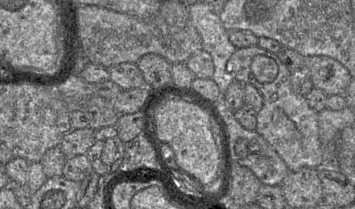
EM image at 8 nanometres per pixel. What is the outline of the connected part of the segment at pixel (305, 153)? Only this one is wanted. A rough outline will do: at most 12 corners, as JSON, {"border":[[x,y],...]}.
{"border":[[257,45],[227,71],[263,105],[257,131],[289,171],[323,166],[318,112]]}

